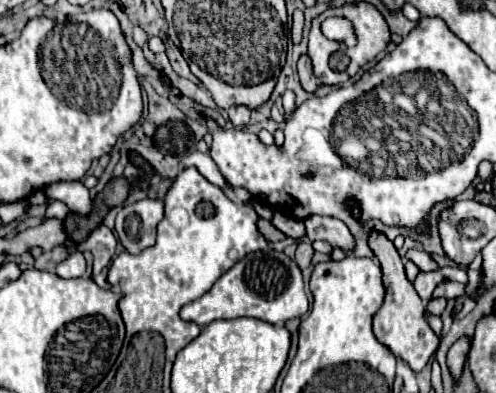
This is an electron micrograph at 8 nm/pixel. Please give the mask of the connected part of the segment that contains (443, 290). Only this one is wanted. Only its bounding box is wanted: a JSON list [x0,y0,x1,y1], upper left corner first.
[432,281,466,299]

